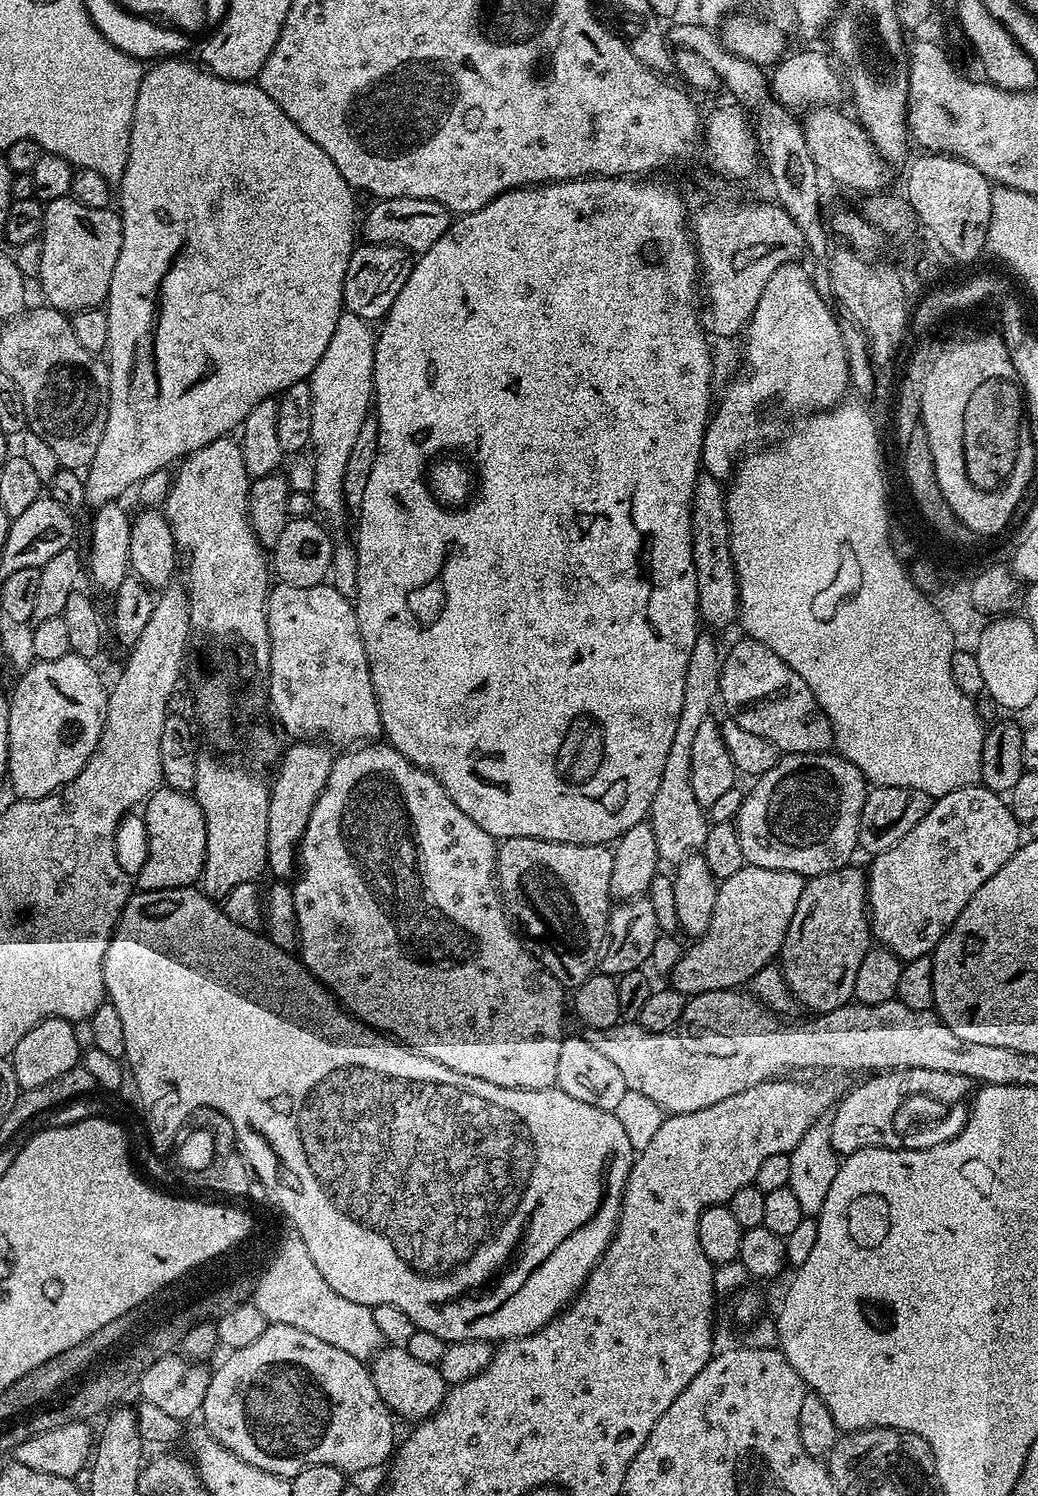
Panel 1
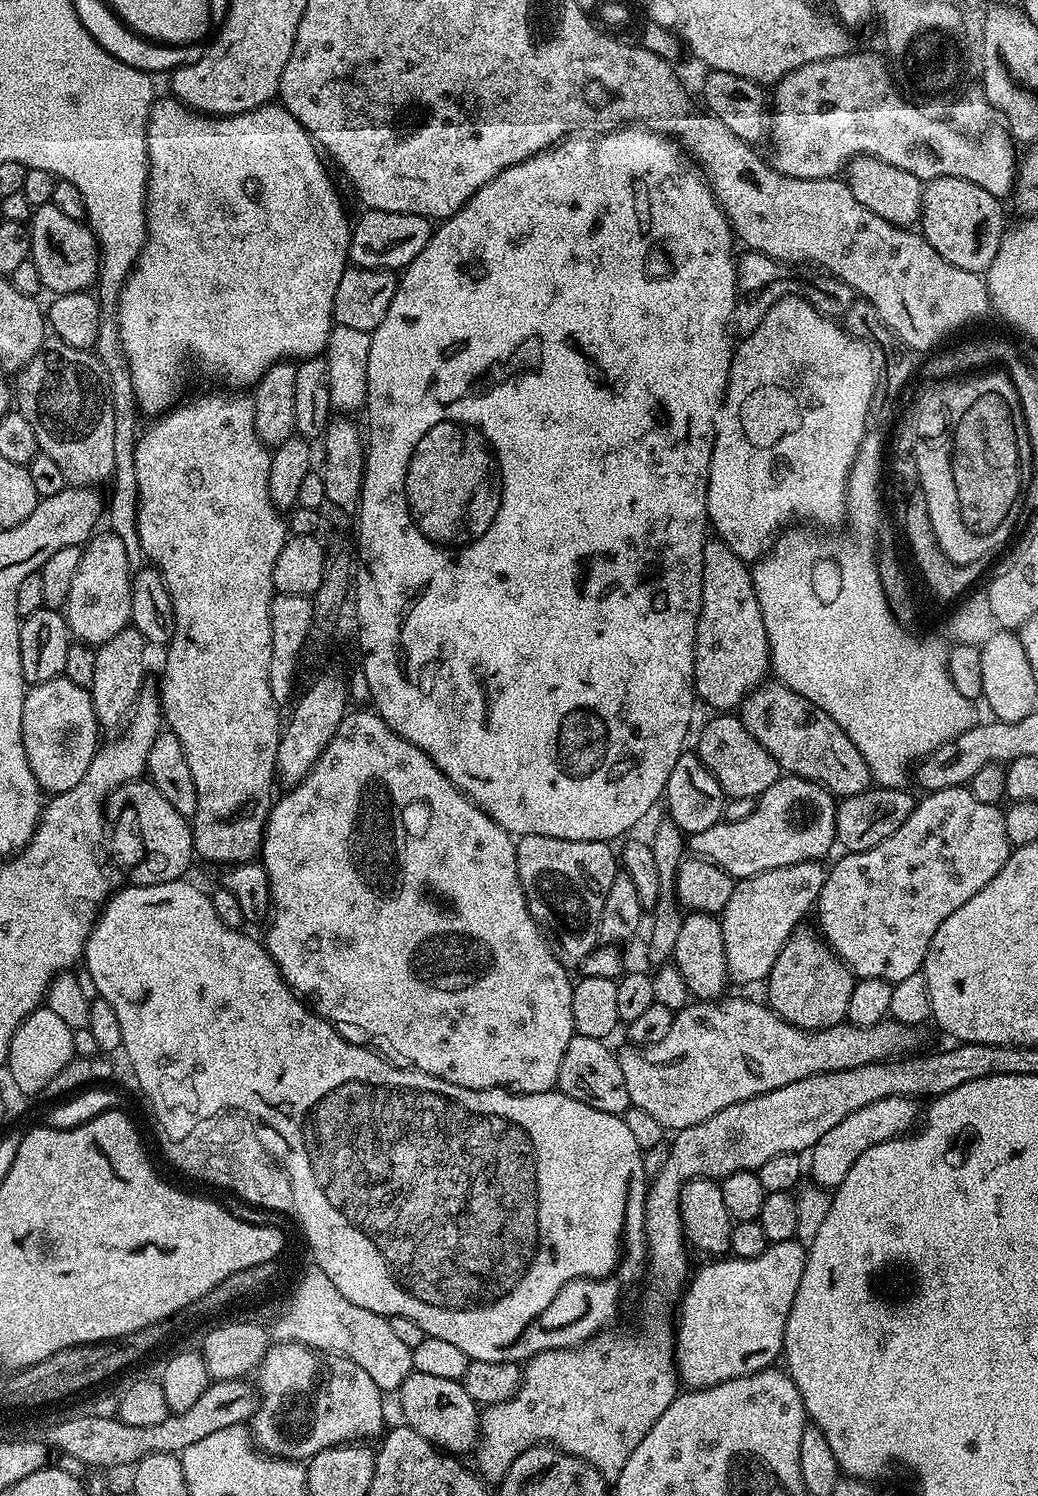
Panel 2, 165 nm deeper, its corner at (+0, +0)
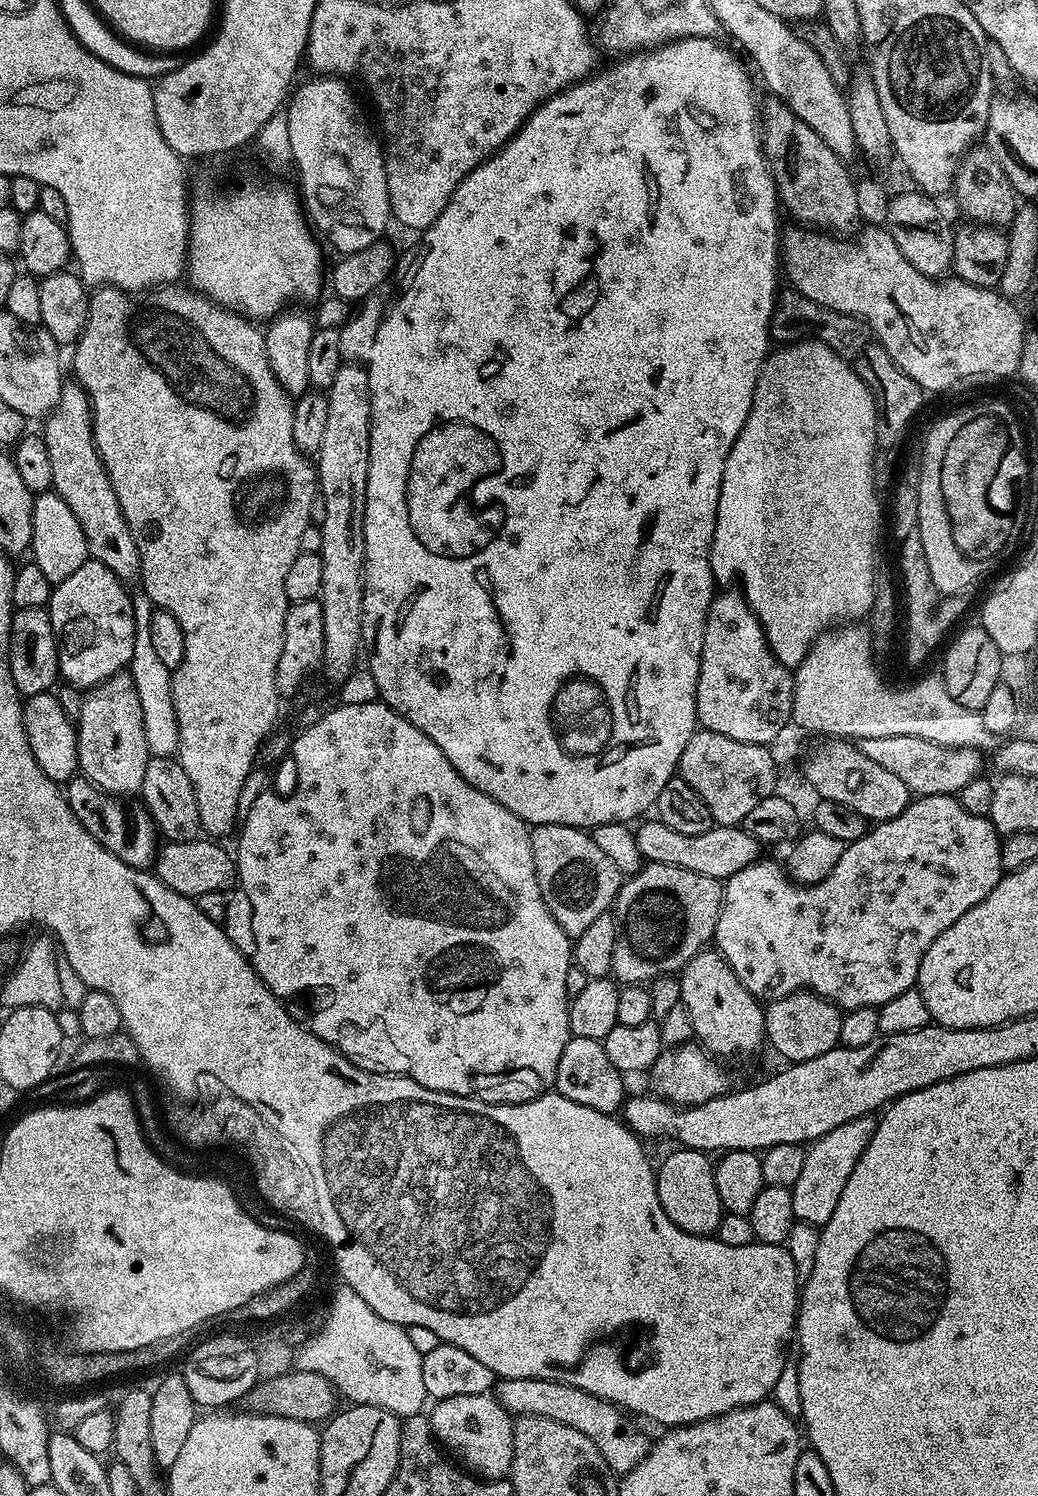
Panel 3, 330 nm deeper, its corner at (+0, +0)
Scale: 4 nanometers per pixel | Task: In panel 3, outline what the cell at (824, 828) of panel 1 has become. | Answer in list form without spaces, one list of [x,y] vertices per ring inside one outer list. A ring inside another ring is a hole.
[[[659,818],[651,819],[645,819],[639,825],[641,828],[635,829],[638,850],[649,864],[678,866],[723,882],[738,874],[738,870],[753,864],[762,852],[762,845],[740,826],[713,826],[702,834],[687,836],[678,834],[678,830],[670,830],[670,826],[666,826]]]

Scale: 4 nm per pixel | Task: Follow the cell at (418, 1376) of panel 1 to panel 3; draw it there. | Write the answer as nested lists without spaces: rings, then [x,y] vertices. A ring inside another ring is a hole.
[[[495,1395],[446,1398],[435,1401],[431,1406],[433,1436],[469,1473],[485,1480],[502,1480],[511,1473],[514,1462],[514,1417],[496,1401]]]

